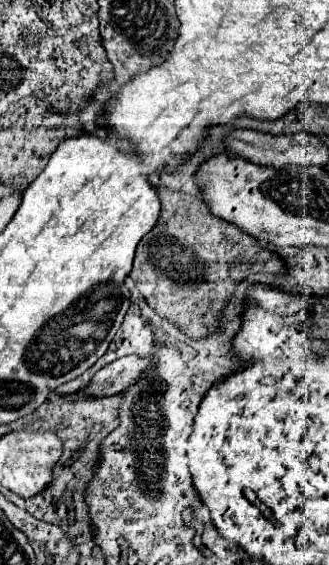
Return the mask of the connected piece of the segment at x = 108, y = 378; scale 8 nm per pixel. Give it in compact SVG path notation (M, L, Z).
M122 357L116 359L112 363L108 363L106 367L102 367L92 383L82 389L76 397L82 395L92 395L92 397L106 397L106 395L116 395L122 393L126 387L130 387L144 371L144 367L148 367L150 361L148 359L140 359L140 357Z

